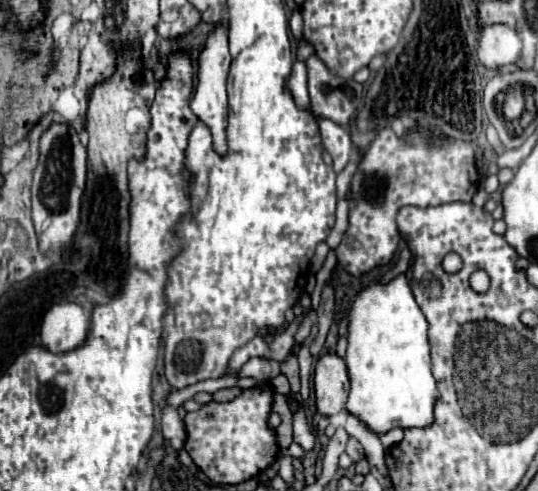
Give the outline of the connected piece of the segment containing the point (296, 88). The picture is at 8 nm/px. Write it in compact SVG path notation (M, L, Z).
M295 61L289 81L287 81L287 89L293 97L293 101L297 103L299 109L311 111L311 103L309 103L309 95L307 95L307 69L305 69L305 61Z

